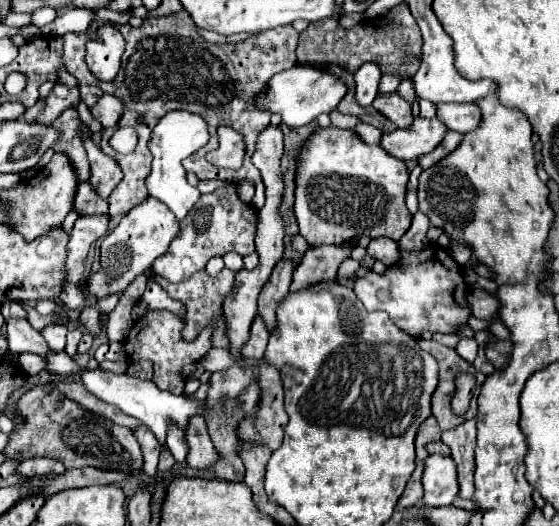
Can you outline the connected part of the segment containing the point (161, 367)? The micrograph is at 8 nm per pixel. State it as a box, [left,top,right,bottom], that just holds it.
[127,310,213,392]

